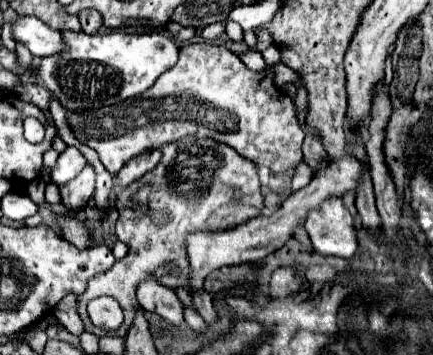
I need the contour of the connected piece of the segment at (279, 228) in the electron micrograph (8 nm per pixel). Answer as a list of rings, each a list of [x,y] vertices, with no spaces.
[[[349,155],[341,157],[341,159],[333,161],[331,165],[327,165],[325,169],[321,169],[305,189],[289,195],[285,199],[285,203],[271,217],[259,215],[255,219],[249,219],[247,223],[241,223],[241,225],[235,225],[235,227],[229,227],[229,229],[221,229],[221,231],[215,231],[215,233],[191,233],[189,237],[185,237],[185,251],[187,251],[187,259],[191,263],[189,287],[191,287],[193,307],[197,309],[197,313],[209,325],[213,325],[217,321],[217,313],[213,311],[213,305],[211,305],[211,295],[207,295],[205,289],[203,289],[203,281],[211,271],[221,269],[225,265],[257,263],[257,261],[265,259],[267,255],[275,253],[277,249],[281,249],[293,237],[293,231],[305,223],[305,215],[311,209],[321,205],[331,195],[341,197],[345,191],[355,191],[359,179],[363,175],[365,175],[365,169],[361,169],[359,161],[353,161],[353,157],[349,157]]]

